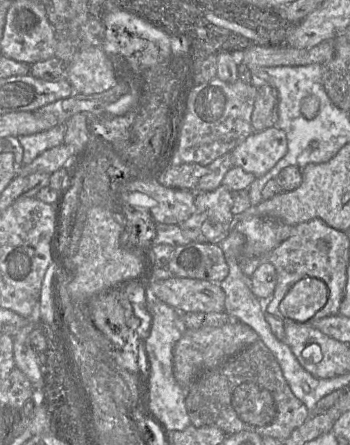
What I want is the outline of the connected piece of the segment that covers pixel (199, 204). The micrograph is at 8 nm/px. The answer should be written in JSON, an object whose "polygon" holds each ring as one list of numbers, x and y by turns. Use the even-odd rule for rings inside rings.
{"polygon":[[222,184,210,192,196,192,195,212,180,225,192,242,220,244,235,227,236,216,231,211,232,206,232,191]]}

